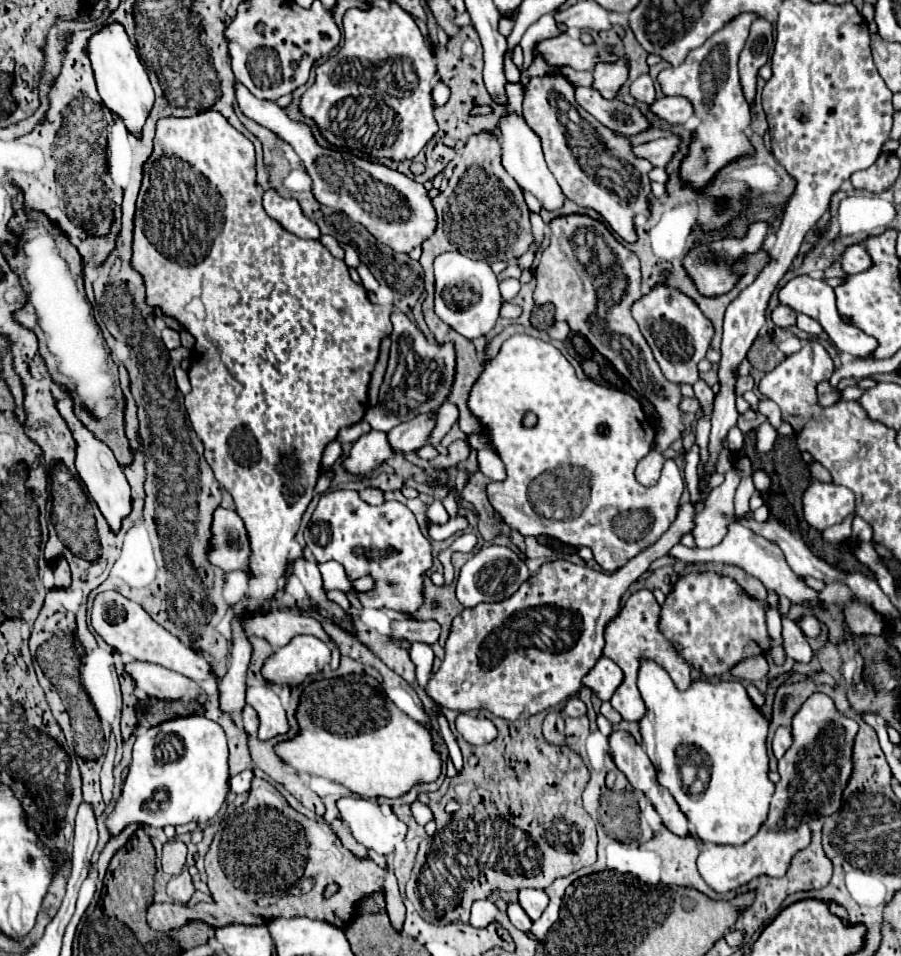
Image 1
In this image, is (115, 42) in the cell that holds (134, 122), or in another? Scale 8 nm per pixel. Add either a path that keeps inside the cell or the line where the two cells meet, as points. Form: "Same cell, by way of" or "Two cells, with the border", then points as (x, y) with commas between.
Same cell, by way of (129, 82)

